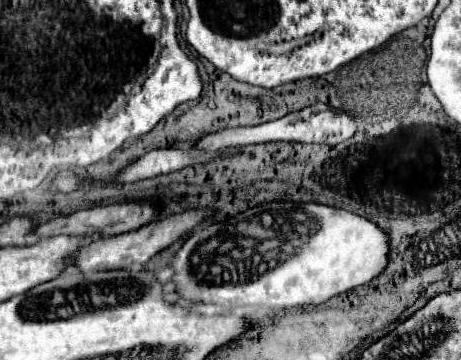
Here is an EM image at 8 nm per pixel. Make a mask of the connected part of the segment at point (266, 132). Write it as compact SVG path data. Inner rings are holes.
M314 103L312 107L306 107L296 113L288 113L282 119L268 121L256 127L238 127L238 129L220 129L216 133L204 135L196 147L208 149L208 151L218 151L226 147L242 147L242 145L252 145L252 143L268 143L268 141L300 141L300 143L326 143L326 145L338 145L346 139L350 139L356 133L356 123L350 115L346 115L340 109L328 107L324 103Z

